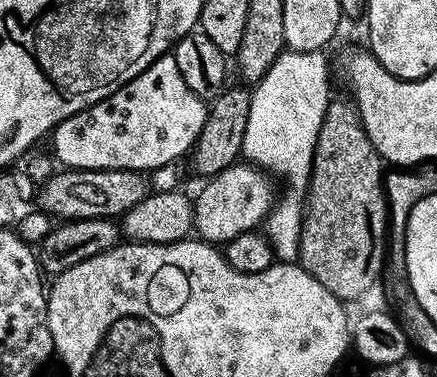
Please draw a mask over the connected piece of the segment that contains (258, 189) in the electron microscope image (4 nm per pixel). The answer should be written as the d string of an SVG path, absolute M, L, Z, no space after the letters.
M237 162L211 177L200 193L195 193L192 209L192 227L199 239L217 246L225 246L240 234L259 229L268 219L278 192L272 189L273 179L261 169L247 163Z

